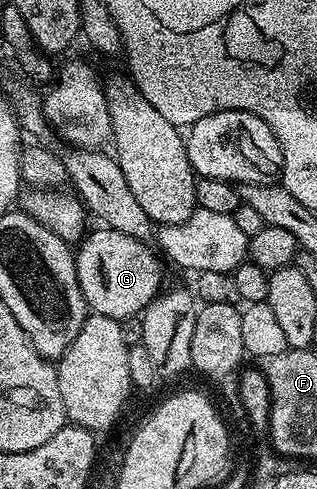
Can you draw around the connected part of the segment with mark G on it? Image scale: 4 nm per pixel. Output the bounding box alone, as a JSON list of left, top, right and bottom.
[75,226,162,320]

